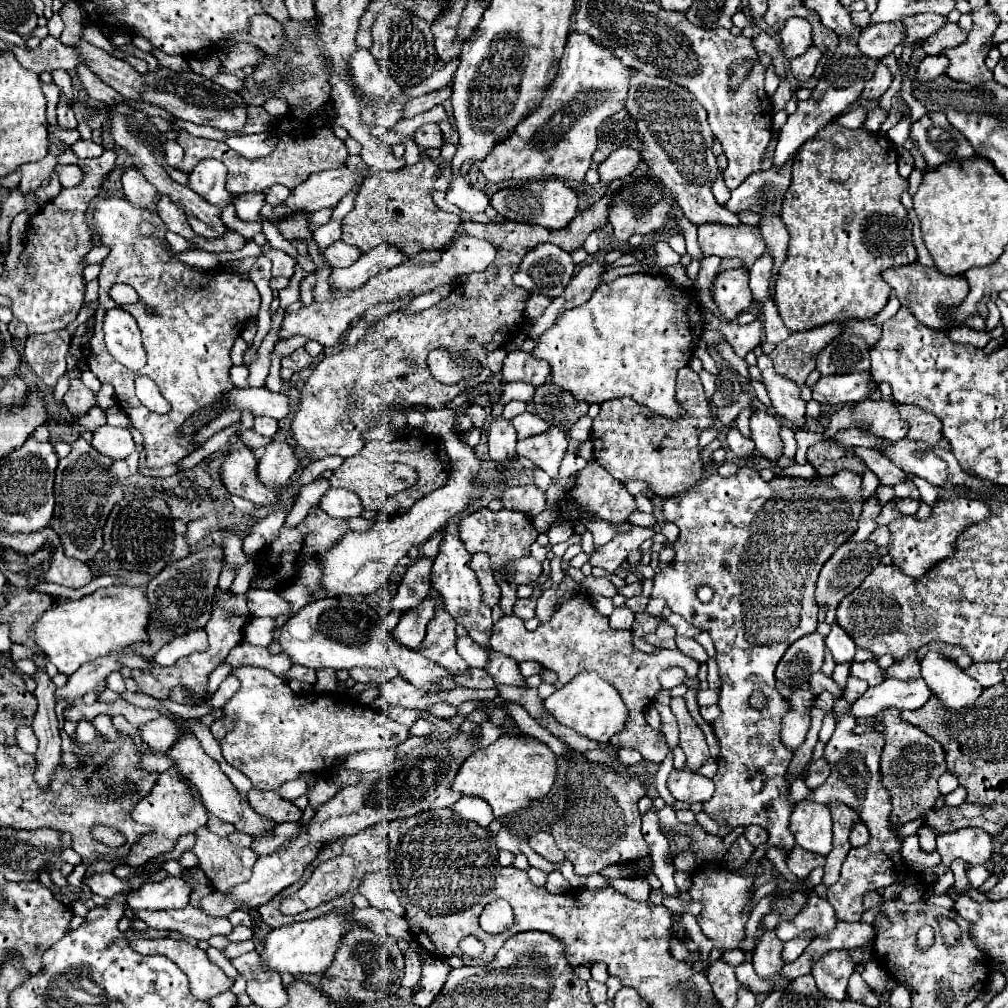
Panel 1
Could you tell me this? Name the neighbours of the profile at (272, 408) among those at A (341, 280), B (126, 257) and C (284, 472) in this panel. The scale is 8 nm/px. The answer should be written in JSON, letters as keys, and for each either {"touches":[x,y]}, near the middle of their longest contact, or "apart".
{"A":"apart","B":{"touches":[226,392]},"C":"apart"}

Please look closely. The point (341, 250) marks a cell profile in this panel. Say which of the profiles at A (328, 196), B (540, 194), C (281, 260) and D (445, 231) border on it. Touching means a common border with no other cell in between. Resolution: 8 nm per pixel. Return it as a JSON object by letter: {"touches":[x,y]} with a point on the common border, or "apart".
{"A":"apart","B":"apart","C":"apart","D":{"touches":[351,245]}}

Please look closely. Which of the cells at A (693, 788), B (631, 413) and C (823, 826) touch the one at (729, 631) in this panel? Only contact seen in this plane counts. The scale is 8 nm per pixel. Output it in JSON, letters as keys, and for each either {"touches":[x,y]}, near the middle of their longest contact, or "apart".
{"A":{"touches":[713,792]},"B":{"touches":[686,489]},"C":{"touches":[789,826]}}

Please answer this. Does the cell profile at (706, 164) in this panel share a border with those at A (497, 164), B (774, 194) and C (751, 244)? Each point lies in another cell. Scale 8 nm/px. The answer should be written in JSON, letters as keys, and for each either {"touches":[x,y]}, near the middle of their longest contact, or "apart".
{"A":{"touches":[628,89]},"B":{"touches":[729,210]},"C":{"touches":[719,223]}}

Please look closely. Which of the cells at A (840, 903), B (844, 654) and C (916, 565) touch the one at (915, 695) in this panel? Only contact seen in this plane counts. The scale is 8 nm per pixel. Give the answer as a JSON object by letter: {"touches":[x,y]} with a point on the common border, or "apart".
{"A":{"touches":[851,712]},"B":"apart","C":"apart"}

